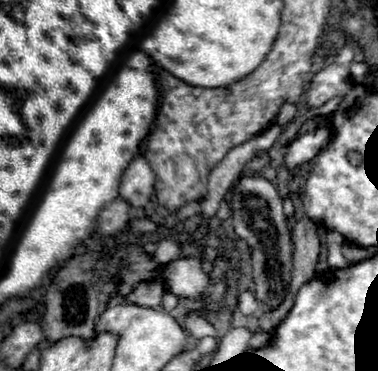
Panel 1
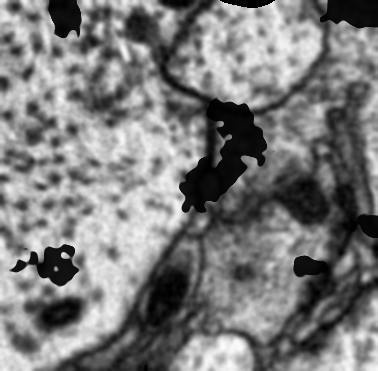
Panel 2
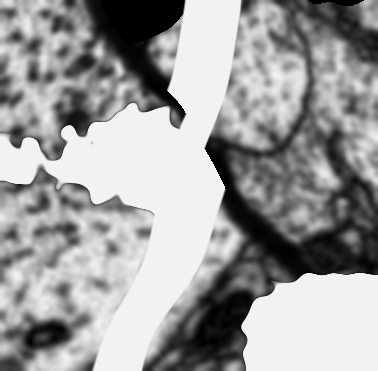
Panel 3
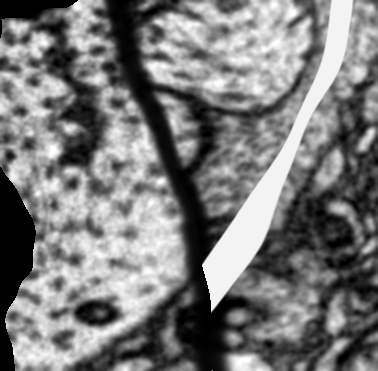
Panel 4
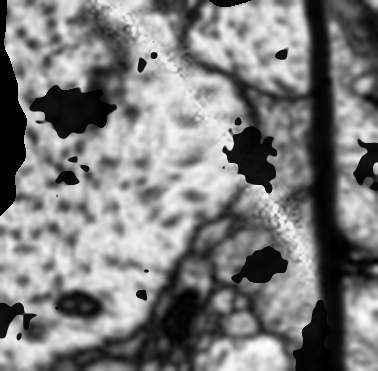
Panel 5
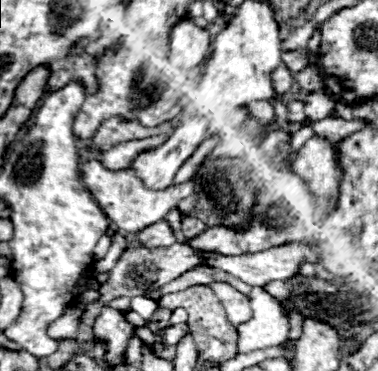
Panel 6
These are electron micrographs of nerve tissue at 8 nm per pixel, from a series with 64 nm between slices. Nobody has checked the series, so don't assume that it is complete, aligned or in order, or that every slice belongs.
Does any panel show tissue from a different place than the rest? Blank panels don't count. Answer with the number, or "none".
6

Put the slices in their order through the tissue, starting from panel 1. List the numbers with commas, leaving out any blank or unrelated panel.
1, 4, 5, 3, 2

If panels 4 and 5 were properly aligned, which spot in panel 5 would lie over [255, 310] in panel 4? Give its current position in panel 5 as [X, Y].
[282, 301]

